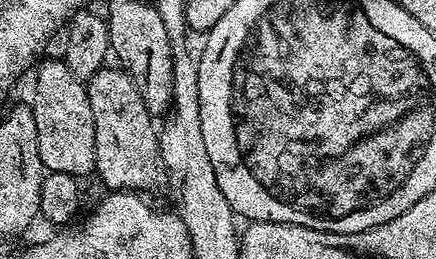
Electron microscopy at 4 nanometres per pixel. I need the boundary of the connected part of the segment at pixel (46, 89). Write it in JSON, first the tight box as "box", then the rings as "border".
{"box":[32,58,96,177],"border":[[[65,58],[45,59],[36,67],[38,76],[34,79],[32,100],[38,156],[46,171],[83,177],[94,171],[96,149],[96,129],[92,121],[92,105],[88,105],[86,84],[72,73],[72,69],[68,69]]]}

